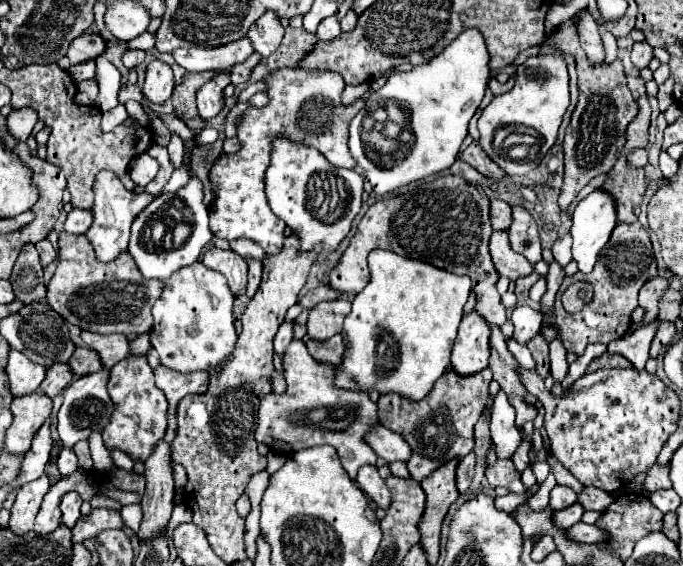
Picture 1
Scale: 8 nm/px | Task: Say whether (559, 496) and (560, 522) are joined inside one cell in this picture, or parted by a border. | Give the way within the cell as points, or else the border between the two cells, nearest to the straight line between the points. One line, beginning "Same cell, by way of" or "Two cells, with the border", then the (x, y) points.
Two cells, with the border (552, 510), (566, 509), (566, 507), (574, 505), (574, 503), (577, 502)

